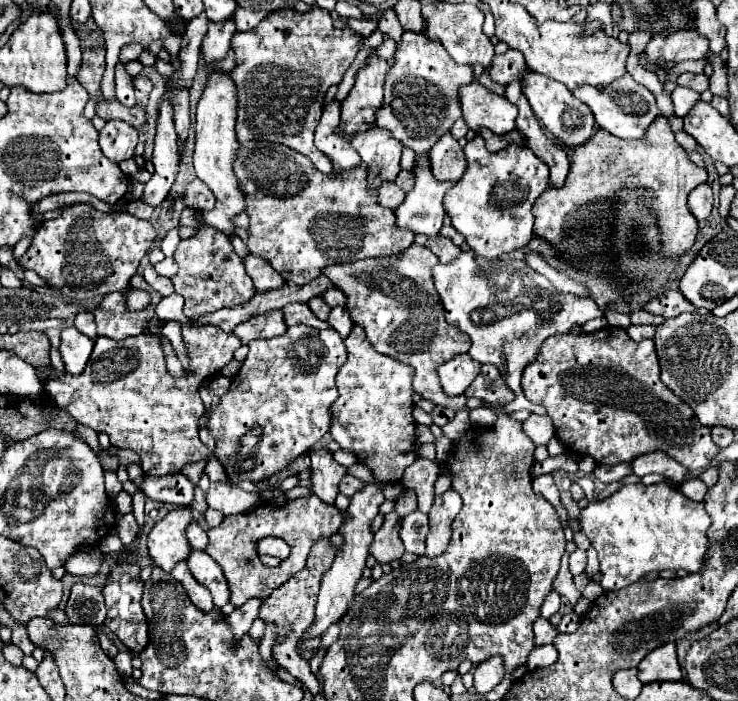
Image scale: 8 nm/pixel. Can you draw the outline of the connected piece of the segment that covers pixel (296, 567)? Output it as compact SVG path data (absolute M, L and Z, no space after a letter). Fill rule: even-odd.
M305 495L297 497L293 501L287 501L283 507L267 505L267 501L259 503L255 509L241 513L241 515L229 515L223 519L223 523L215 529L209 529L209 545L207 553L213 557L215 563L221 565L225 579L229 583L231 591L231 603L235 607L241 607L245 601L257 597L267 599L279 585L283 585L291 575L299 573L305 565L307 553L317 537L331 537L339 529L339 521L343 521L341 511L335 505L323 505L319 497ZM275 535L282 538L291 548L291 553L279 567L265 567L257 553L255 543L261 537Z

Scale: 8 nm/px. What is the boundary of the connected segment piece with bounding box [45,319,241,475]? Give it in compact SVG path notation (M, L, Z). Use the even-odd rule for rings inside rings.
M183 321L181 333L185 342L185 351L189 357L189 375L175 379L169 375L165 365L165 353L161 349L161 337L143 333L139 337L127 337L123 341L111 341L99 337L95 341L91 359L85 371L77 377L65 373L61 381L47 381L47 395L65 409L71 417L75 417L81 425L91 427L93 431L107 433L111 445L117 449L133 449L143 459L143 471L147 475L171 475L179 473L183 465L201 461L209 457L209 449L199 439L197 419L203 415L205 407L199 397L199 387L207 377L221 373L221 369L233 359L233 351L241 345L241 341L233 333L225 333L215 325L193 325L193 321Z

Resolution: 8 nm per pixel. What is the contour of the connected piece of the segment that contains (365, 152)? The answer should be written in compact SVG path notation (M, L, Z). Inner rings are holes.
M377 125L373 129L369 129L367 133L359 133L351 139L353 149L361 155L361 161L367 165L369 175L367 175L367 189L377 191L385 181L395 181L395 177L399 175L401 167L399 167L399 159L401 159L401 149L403 143L395 141L395 137L391 137L391 133L387 133L387 129L379 129Z

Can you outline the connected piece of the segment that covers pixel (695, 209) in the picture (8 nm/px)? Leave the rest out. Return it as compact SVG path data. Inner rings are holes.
M701 183L699 187L695 187L689 195L689 209L691 213L701 221L701 219L707 219L709 213L711 213L711 207L713 207L713 193L711 193L711 187L707 183Z

